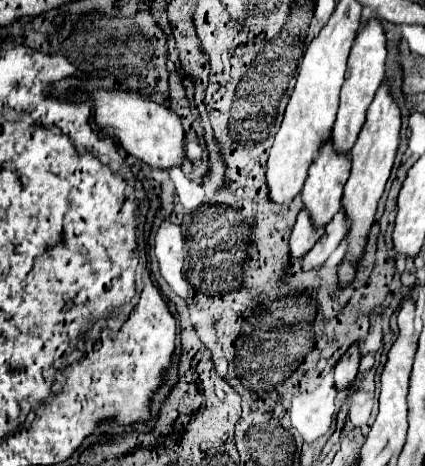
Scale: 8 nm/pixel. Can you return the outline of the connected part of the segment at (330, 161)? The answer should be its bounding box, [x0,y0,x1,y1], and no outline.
[301,141,351,227]

